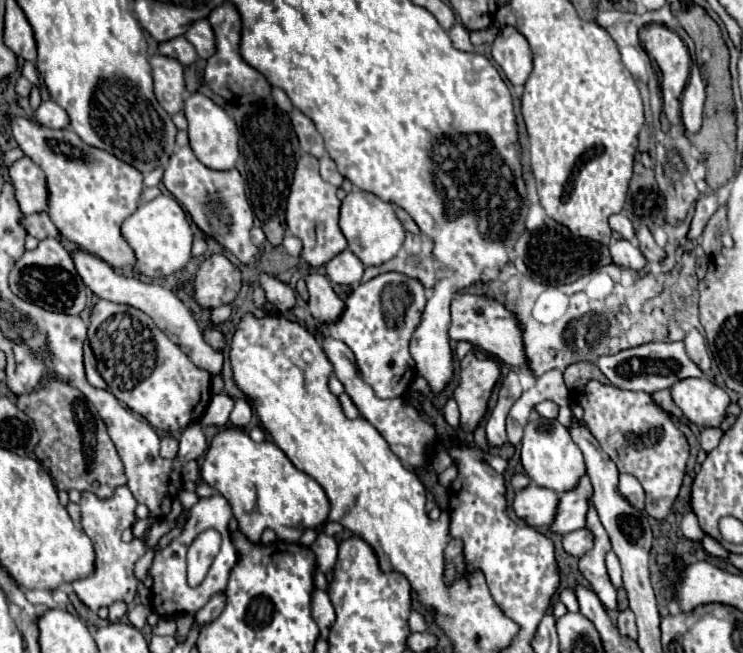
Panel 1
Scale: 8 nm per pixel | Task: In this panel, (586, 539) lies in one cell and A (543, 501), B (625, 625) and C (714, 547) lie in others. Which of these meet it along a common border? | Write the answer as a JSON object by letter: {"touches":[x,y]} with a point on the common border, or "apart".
{"A":"apart","B":"apart","C":"apart"}

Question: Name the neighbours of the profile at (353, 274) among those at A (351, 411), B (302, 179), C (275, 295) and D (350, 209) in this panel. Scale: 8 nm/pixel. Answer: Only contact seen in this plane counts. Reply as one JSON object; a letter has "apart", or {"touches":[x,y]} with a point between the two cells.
{"A":"apart","B":{"touches":[335,255]},"C":"apart","D":{"touches":[357,257]}}

